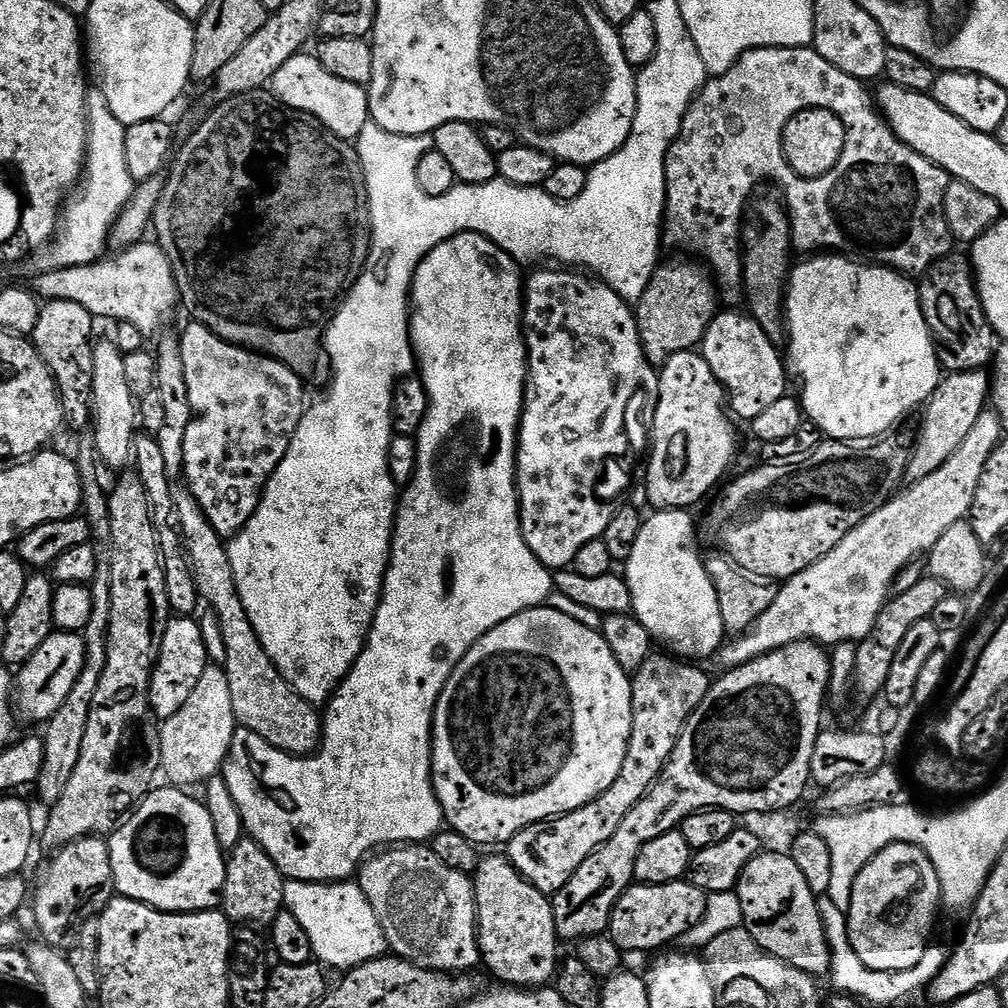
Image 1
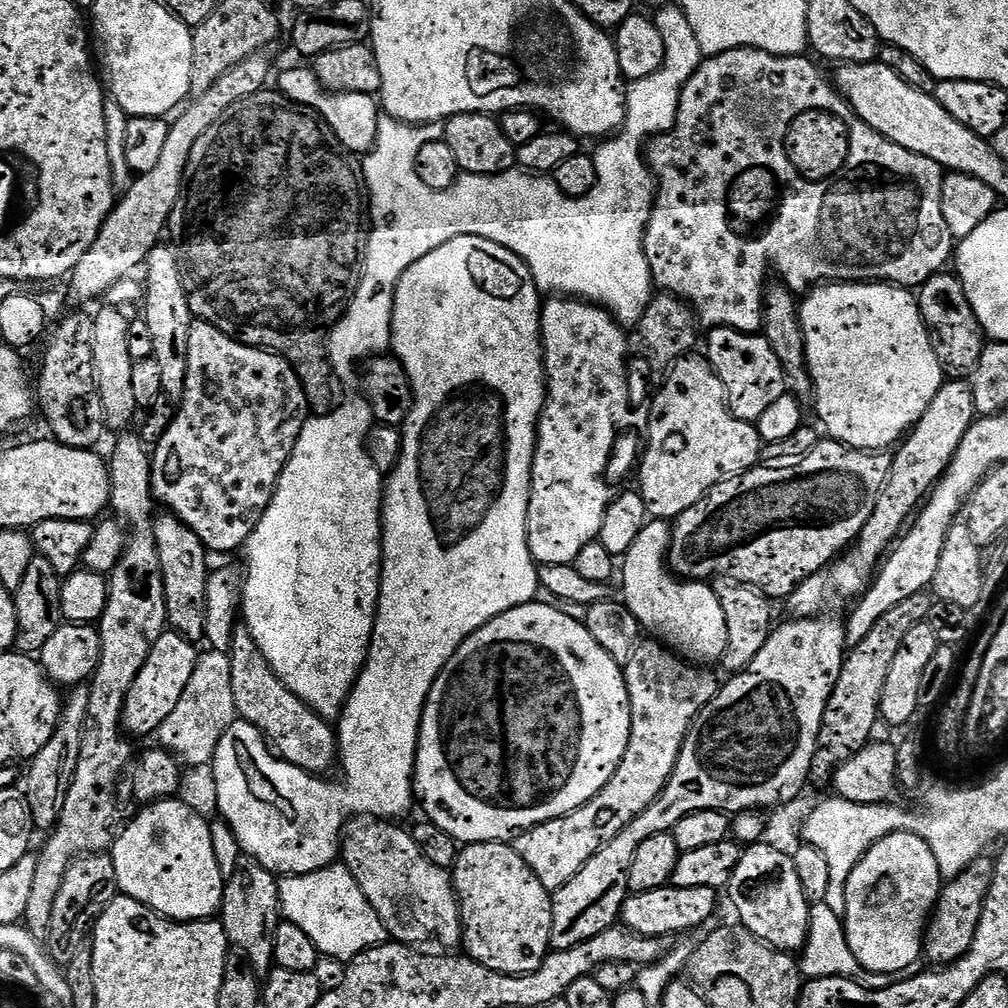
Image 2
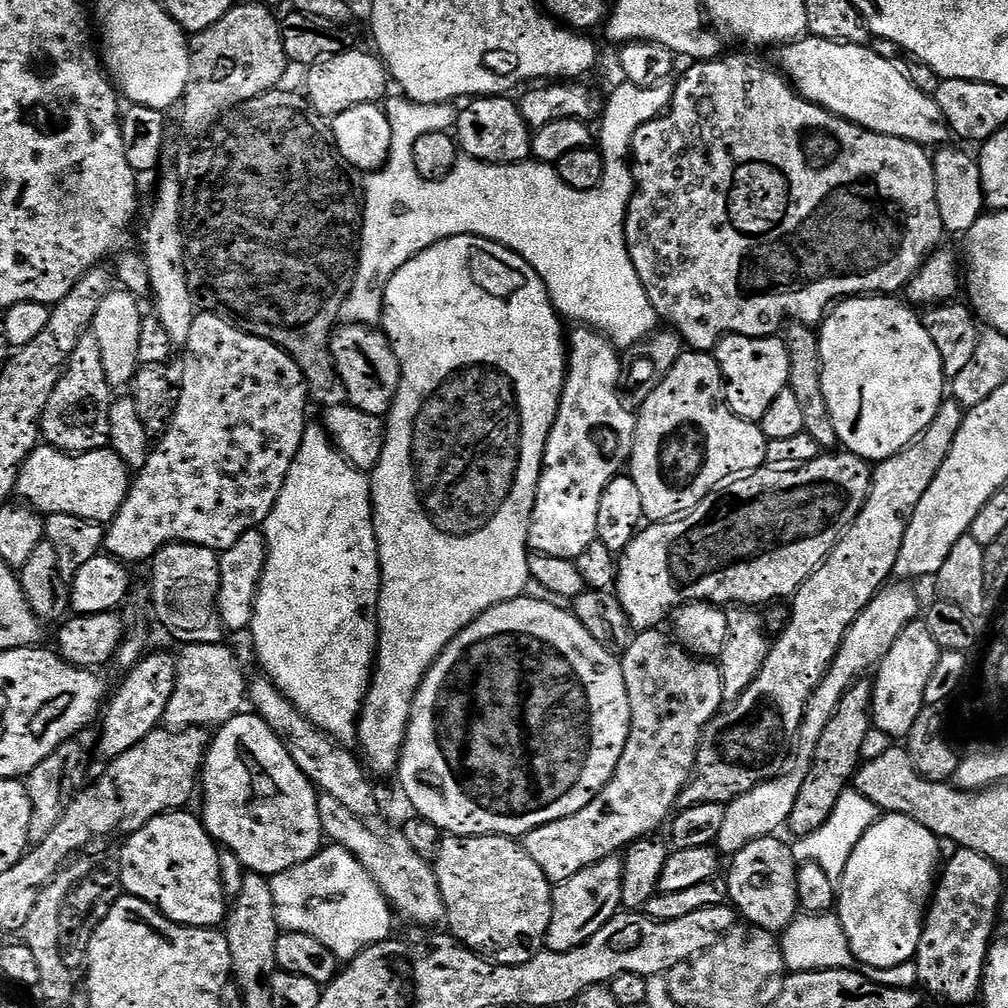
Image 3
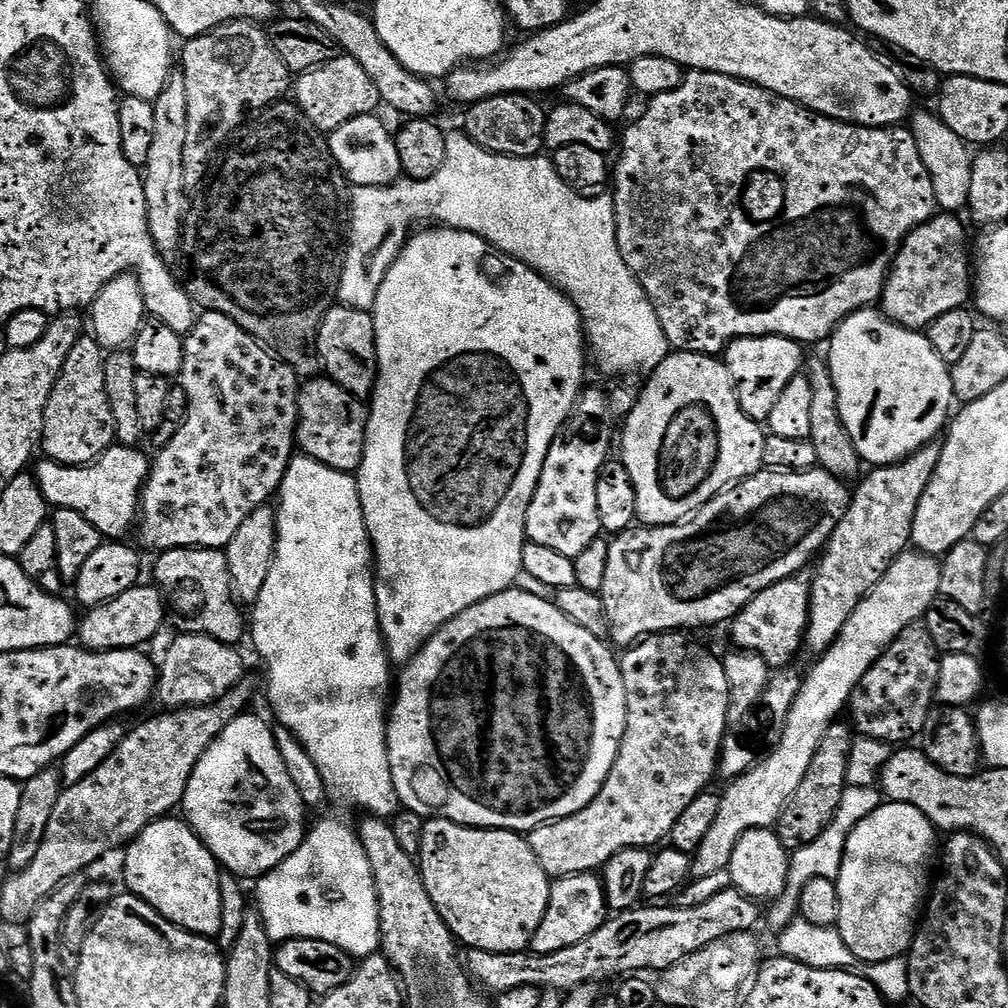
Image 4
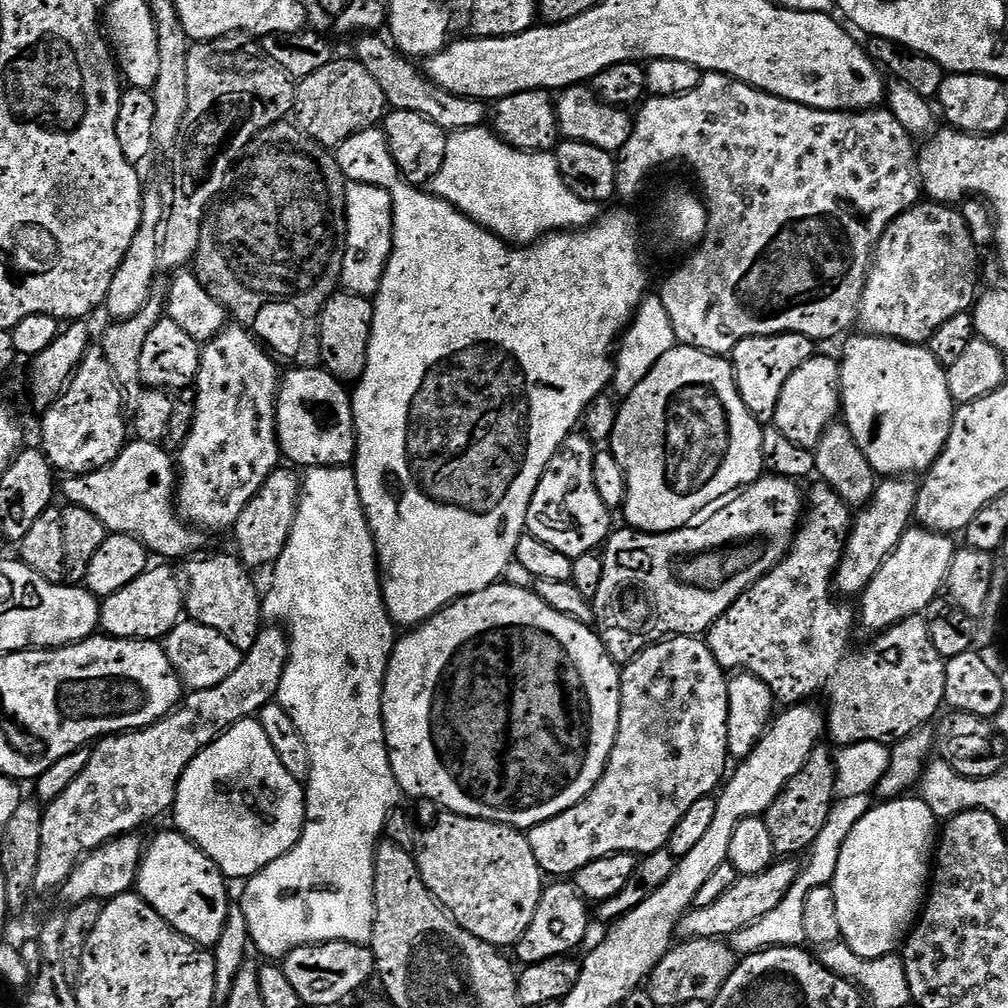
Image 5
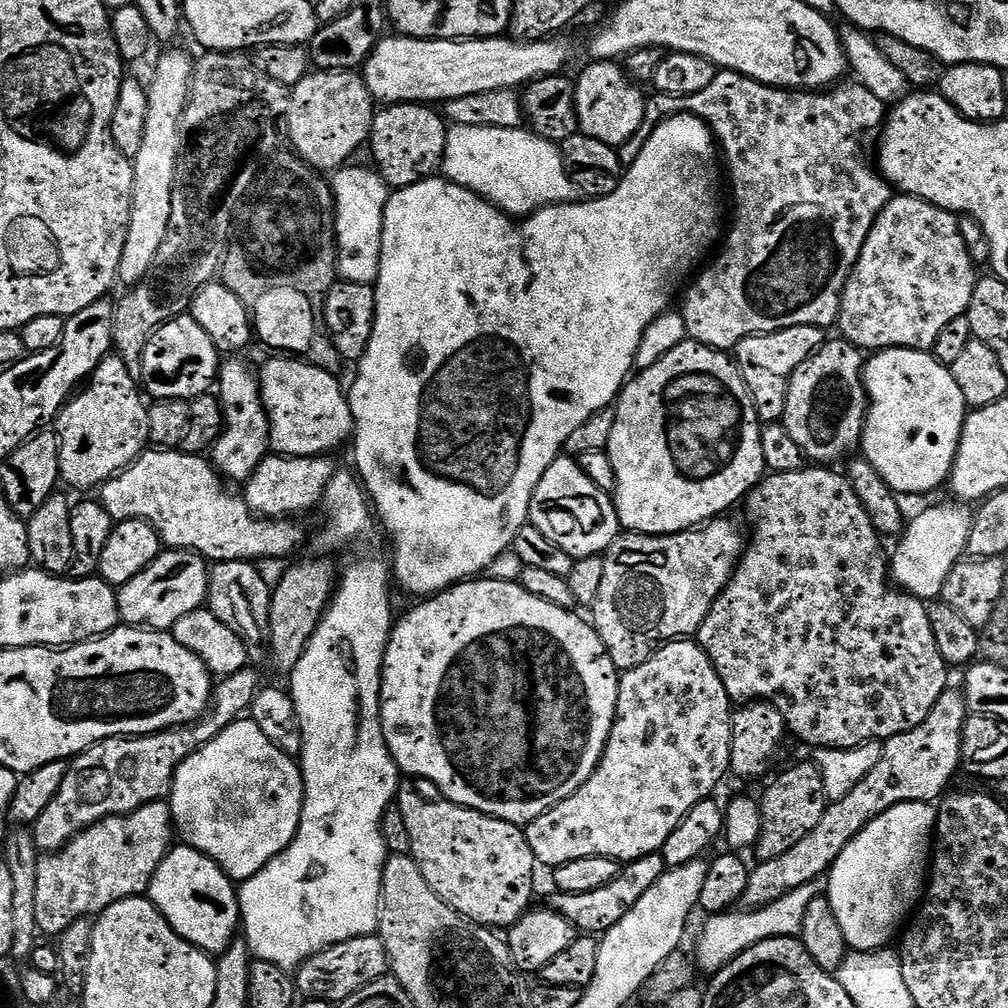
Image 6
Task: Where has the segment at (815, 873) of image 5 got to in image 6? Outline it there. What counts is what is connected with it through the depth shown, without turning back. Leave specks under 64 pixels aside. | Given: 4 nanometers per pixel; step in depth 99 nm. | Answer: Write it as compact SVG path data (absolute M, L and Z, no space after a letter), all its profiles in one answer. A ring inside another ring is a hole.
M820 880L806 882L806 886L798 886L792 892L788 892L778 902L767 904L765 908L753 908L751 910L729 910L723 914L712 914L707 917L704 929L696 940L696 956L694 964L707 974L715 974L728 965L736 956L741 956L750 946L758 942L766 942L770 938L782 938L783 936L799 937L802 930L802 918L806 916L806 906L814 902L816 896L821 895L822 884Z

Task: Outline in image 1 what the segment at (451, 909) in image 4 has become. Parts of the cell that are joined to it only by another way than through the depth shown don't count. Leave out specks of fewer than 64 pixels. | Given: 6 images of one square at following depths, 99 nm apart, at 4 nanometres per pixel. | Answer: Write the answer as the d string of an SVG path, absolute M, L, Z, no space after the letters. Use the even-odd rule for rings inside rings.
M504 854L485 855L476 868L472 885L476 891L476 939L480 942L483 967L488 967L504 983L501 985L516 990L536 990L551 985L558 971L558 937L551 899L539 892L526 878L522 878L522 874L518 874L518 870Z

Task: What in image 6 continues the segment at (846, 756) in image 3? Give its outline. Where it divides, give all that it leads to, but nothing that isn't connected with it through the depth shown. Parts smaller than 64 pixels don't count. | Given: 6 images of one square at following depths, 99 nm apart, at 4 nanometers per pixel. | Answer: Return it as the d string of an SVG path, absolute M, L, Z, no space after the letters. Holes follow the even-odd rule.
M815 763L796 764L788 768L761 796L758 796L761 826L754 849L757 861L778 858L794 846L794 842L802 842L818 822L822 822L822 814L828 808L830 798L824 792L822 776Z

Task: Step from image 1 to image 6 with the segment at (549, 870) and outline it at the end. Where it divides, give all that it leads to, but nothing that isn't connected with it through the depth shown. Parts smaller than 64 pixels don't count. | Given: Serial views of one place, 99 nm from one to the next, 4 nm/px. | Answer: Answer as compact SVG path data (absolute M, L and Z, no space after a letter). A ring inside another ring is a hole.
M692 638L669 640L659 645L646 662L627 669L621 675L618 702L616 703L616 720L612 723L604 753L594 770L594 774L590 774L590 778L586 778L586 782L582 782L582 786L578 786L578 790L574 790L574 794L570 794L570 798L558 802L553 808L546 810L538 818L534 818L526 825L530 850L534 850L537 865L549 864L549 869L555 870L555 868L562 866L566 862L574 862L574 858L605 856L617 862L627 862L642 858L651 852L660 852L664 847L666 838L670 838L670 834L674 834L674 830L684 821L686 814L690 814L690 810L694 810L694 806L698 806L703 800L709 799L713 795L712 791L719 786L724 772L726 776L730 769L731 741L732 712L730 711L728 691L722 682L722 678L718 678L718 674L704 649Z

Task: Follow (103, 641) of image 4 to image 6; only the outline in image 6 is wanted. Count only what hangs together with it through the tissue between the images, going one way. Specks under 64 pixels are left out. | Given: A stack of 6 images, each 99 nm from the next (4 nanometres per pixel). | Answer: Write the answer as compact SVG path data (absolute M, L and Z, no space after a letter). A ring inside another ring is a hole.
M164 550L142 574L119 585L116 601L121 621L125 625L149 630L170 630L178 618L199 612L208 599L209 561L197 552Z

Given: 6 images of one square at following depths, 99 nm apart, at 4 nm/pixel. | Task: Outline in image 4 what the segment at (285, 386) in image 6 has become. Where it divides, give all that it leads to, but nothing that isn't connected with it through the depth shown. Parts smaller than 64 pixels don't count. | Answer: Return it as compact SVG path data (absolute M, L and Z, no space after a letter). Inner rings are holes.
M312 378L301 387L296 419L296 442L299 451L339 472L360 471L366 442L368 408L359 396L342 390L327 378Z

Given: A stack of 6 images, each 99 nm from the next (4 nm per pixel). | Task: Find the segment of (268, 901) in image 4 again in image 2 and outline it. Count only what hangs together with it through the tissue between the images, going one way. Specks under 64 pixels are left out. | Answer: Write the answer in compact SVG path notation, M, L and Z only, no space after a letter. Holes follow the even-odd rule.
M343 862L305 876L283 877L280 880L280 911L287 923L310 934L310 942L314 942L325 957L333 956L343 962L350 962L358 954L386 940L384 924Z

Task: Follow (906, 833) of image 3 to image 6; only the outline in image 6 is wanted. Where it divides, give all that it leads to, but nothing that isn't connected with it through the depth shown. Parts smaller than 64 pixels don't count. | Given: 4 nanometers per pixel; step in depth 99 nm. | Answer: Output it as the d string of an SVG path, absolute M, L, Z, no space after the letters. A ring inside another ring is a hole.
M919 800L909 804L896 804L882 815L875 816L844 847L842 854L838 854L826 876L826 895L834 910L834 918L838 918L845 945L851 951L878 952L889 947L897 939L902 925L913 915L926 891L926 877L930 871L930 853L935 831L936 808L931 803Z

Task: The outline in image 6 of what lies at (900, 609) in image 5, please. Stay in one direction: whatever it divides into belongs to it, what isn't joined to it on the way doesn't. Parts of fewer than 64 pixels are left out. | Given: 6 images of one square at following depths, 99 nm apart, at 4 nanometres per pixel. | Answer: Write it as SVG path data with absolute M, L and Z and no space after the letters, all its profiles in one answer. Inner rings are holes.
M959 503L940 504L937 508L928 508L907 521L899 537L900 545L896 553L890 556L890 580L897 589L907 595L917 596L920 600L931 602L940 595L946 582L946 574L967 553L968 539L972 529L973 513L967 512Z

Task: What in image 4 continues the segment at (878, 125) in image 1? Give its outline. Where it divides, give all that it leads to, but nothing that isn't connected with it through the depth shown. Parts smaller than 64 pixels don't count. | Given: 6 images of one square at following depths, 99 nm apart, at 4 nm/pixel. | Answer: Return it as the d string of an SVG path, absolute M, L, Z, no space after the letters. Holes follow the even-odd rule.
M689 71L678 90L670 90L670 94L658 94L647 101L648 109L625 130L624 136L619 137L618 152L620 157L614 160L614 171L610 176L610 195L614 202L614 222L616 223L616 241L618 250L622 254L622 262L636 275L637 282L646 290L658 318L662 322L662 330L666 334L669 345L678 352L697 352L703 356L719 357L727 349L733 340L742 336L785 336L799 342L801 345L816 344L819 340L827 341L836 328L847 316L859 312L861 308L871 308L884 295L884 283L888 281L888 273L892 270L892 264L900 253L902 242L914 231L919 224L925 224L931 217L937 215L938 209L934 198L934 182L930 182L930 174L926 174L926 166L922 162L922 154L918 154L916 139L907 127L894 128L863 128L861 124L847 124L841 120L831 120L817 112L811 112L808 108L796 104L793 100L782 98L770 90L760 88L757 84L751 84L748 80L739 80L726 74L717 72Z

